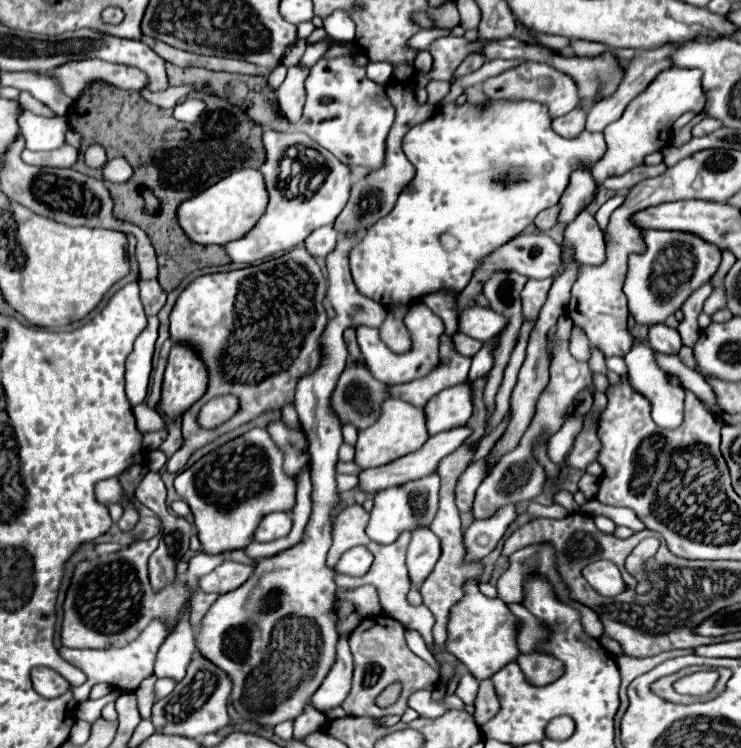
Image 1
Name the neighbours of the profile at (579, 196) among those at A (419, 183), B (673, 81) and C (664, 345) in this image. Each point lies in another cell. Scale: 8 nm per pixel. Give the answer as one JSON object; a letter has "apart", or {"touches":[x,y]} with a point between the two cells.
{"A":{"touches":[569,182]},"B":{"touches":[594,182]},"C":"apart"}

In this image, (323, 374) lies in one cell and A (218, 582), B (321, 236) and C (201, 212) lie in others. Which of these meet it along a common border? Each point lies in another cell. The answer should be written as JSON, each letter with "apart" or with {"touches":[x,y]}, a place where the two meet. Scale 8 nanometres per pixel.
{"A":{"touches":[242,584]},"B":{"touches":[334,248]},"C":"apart"}

